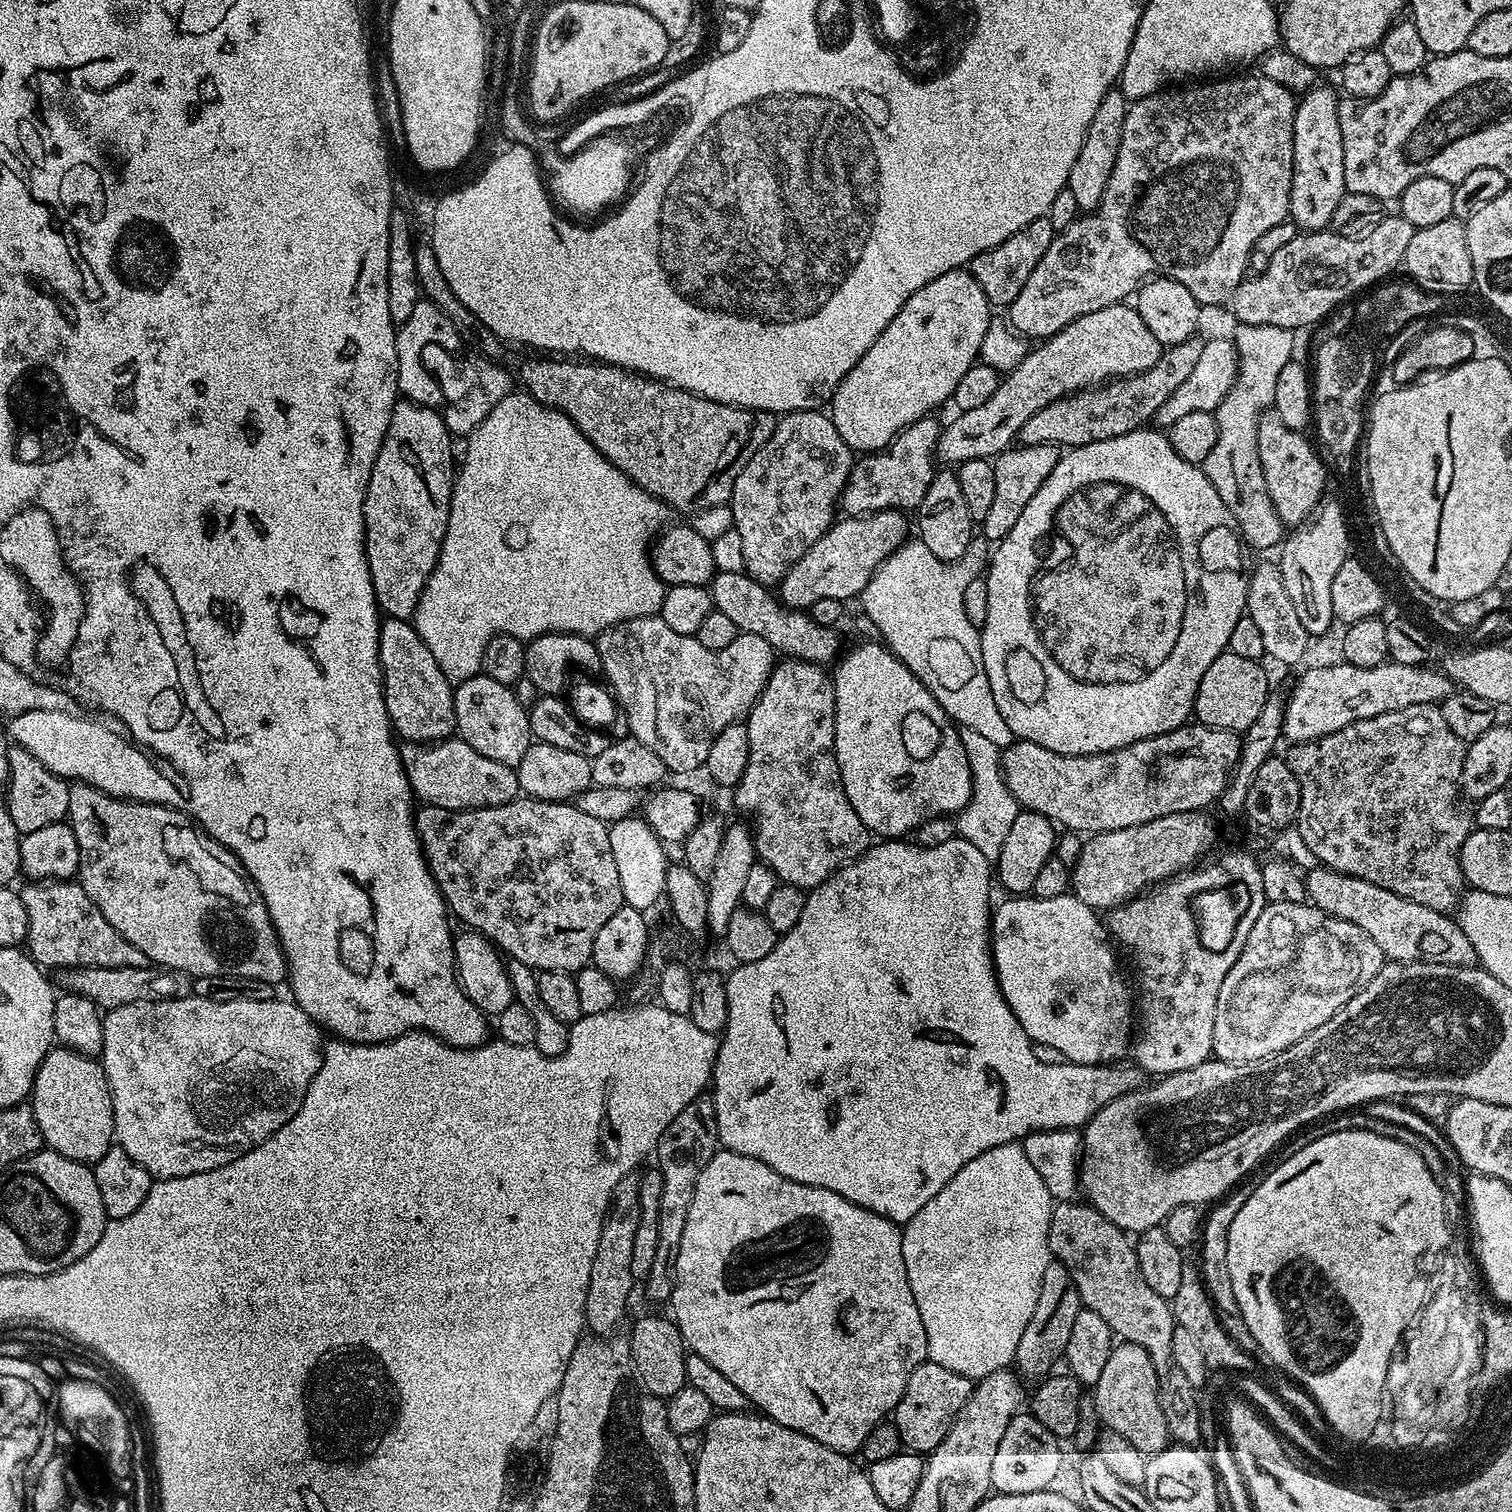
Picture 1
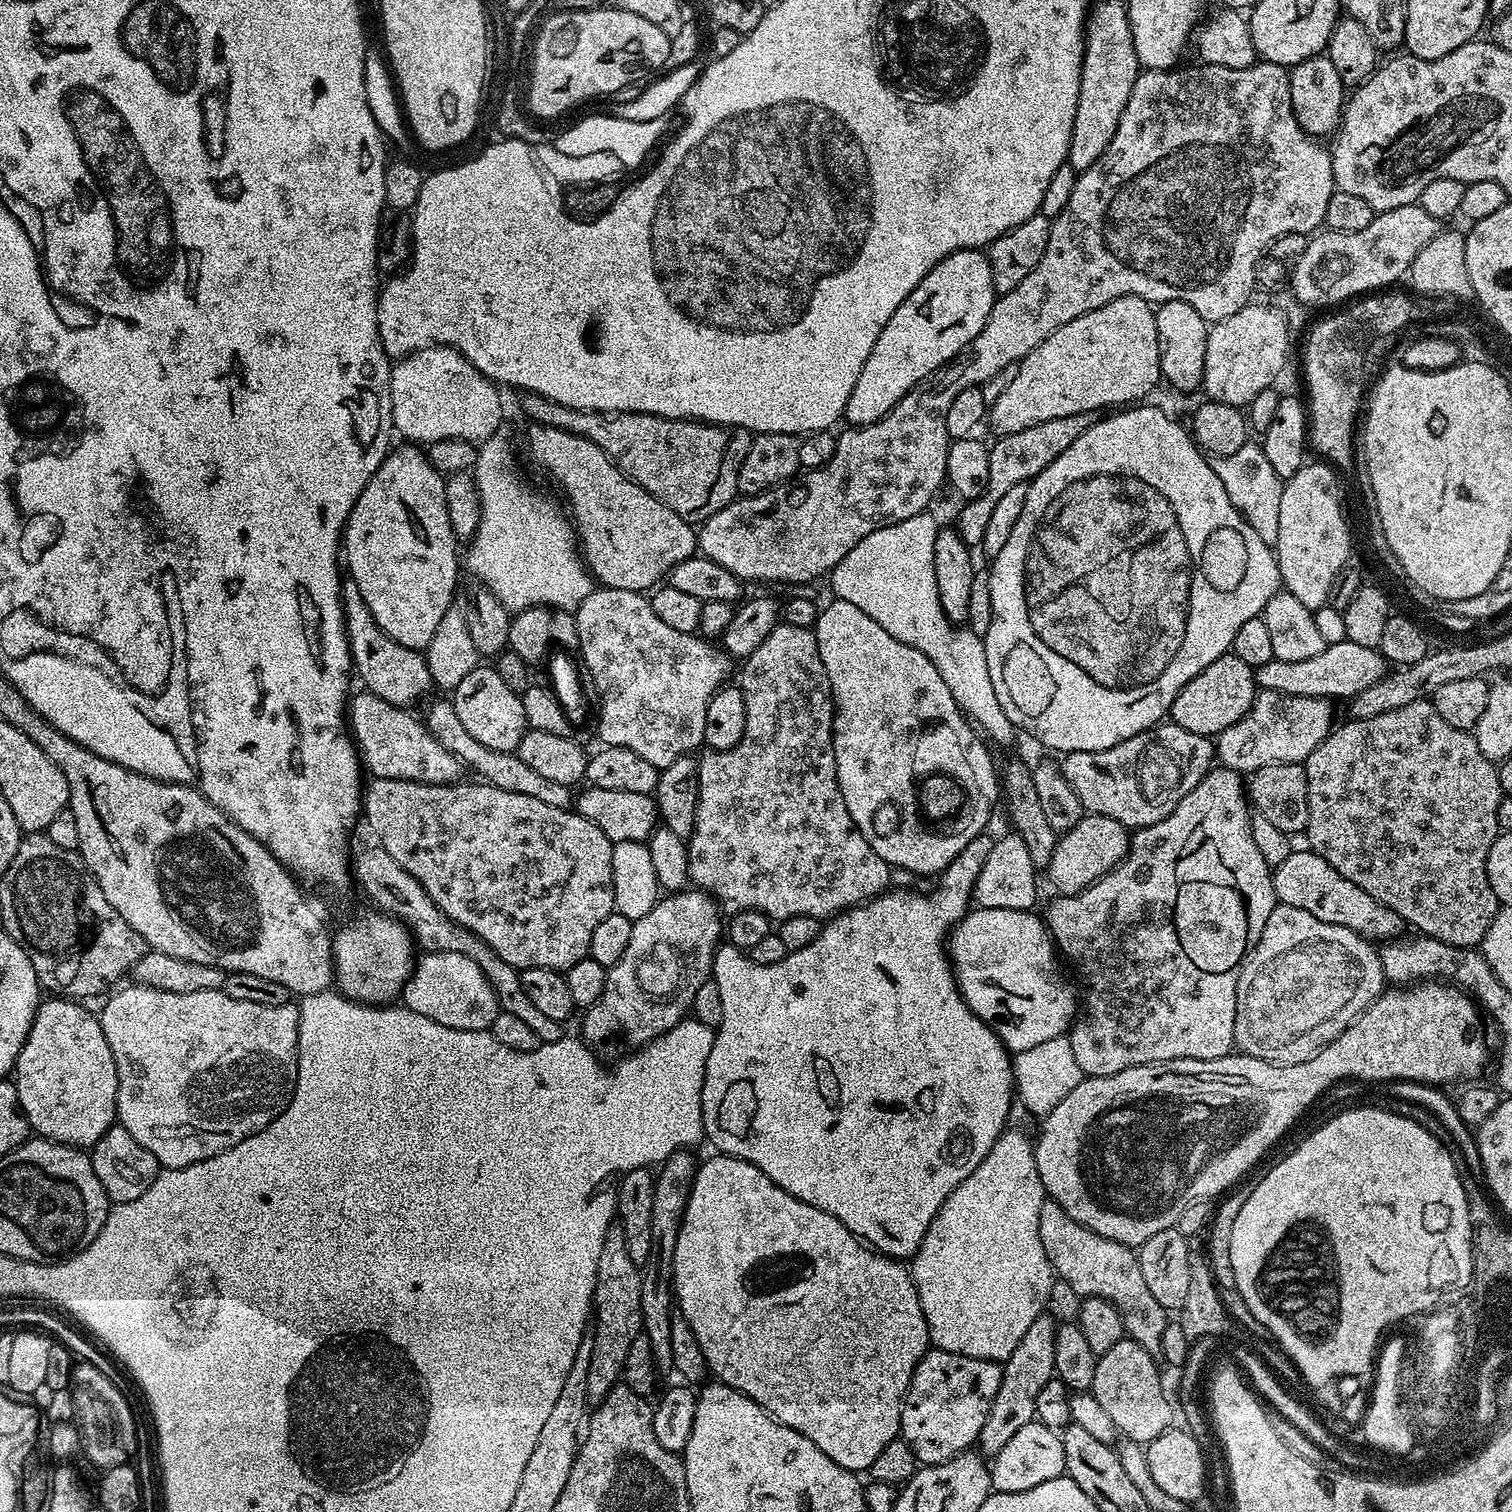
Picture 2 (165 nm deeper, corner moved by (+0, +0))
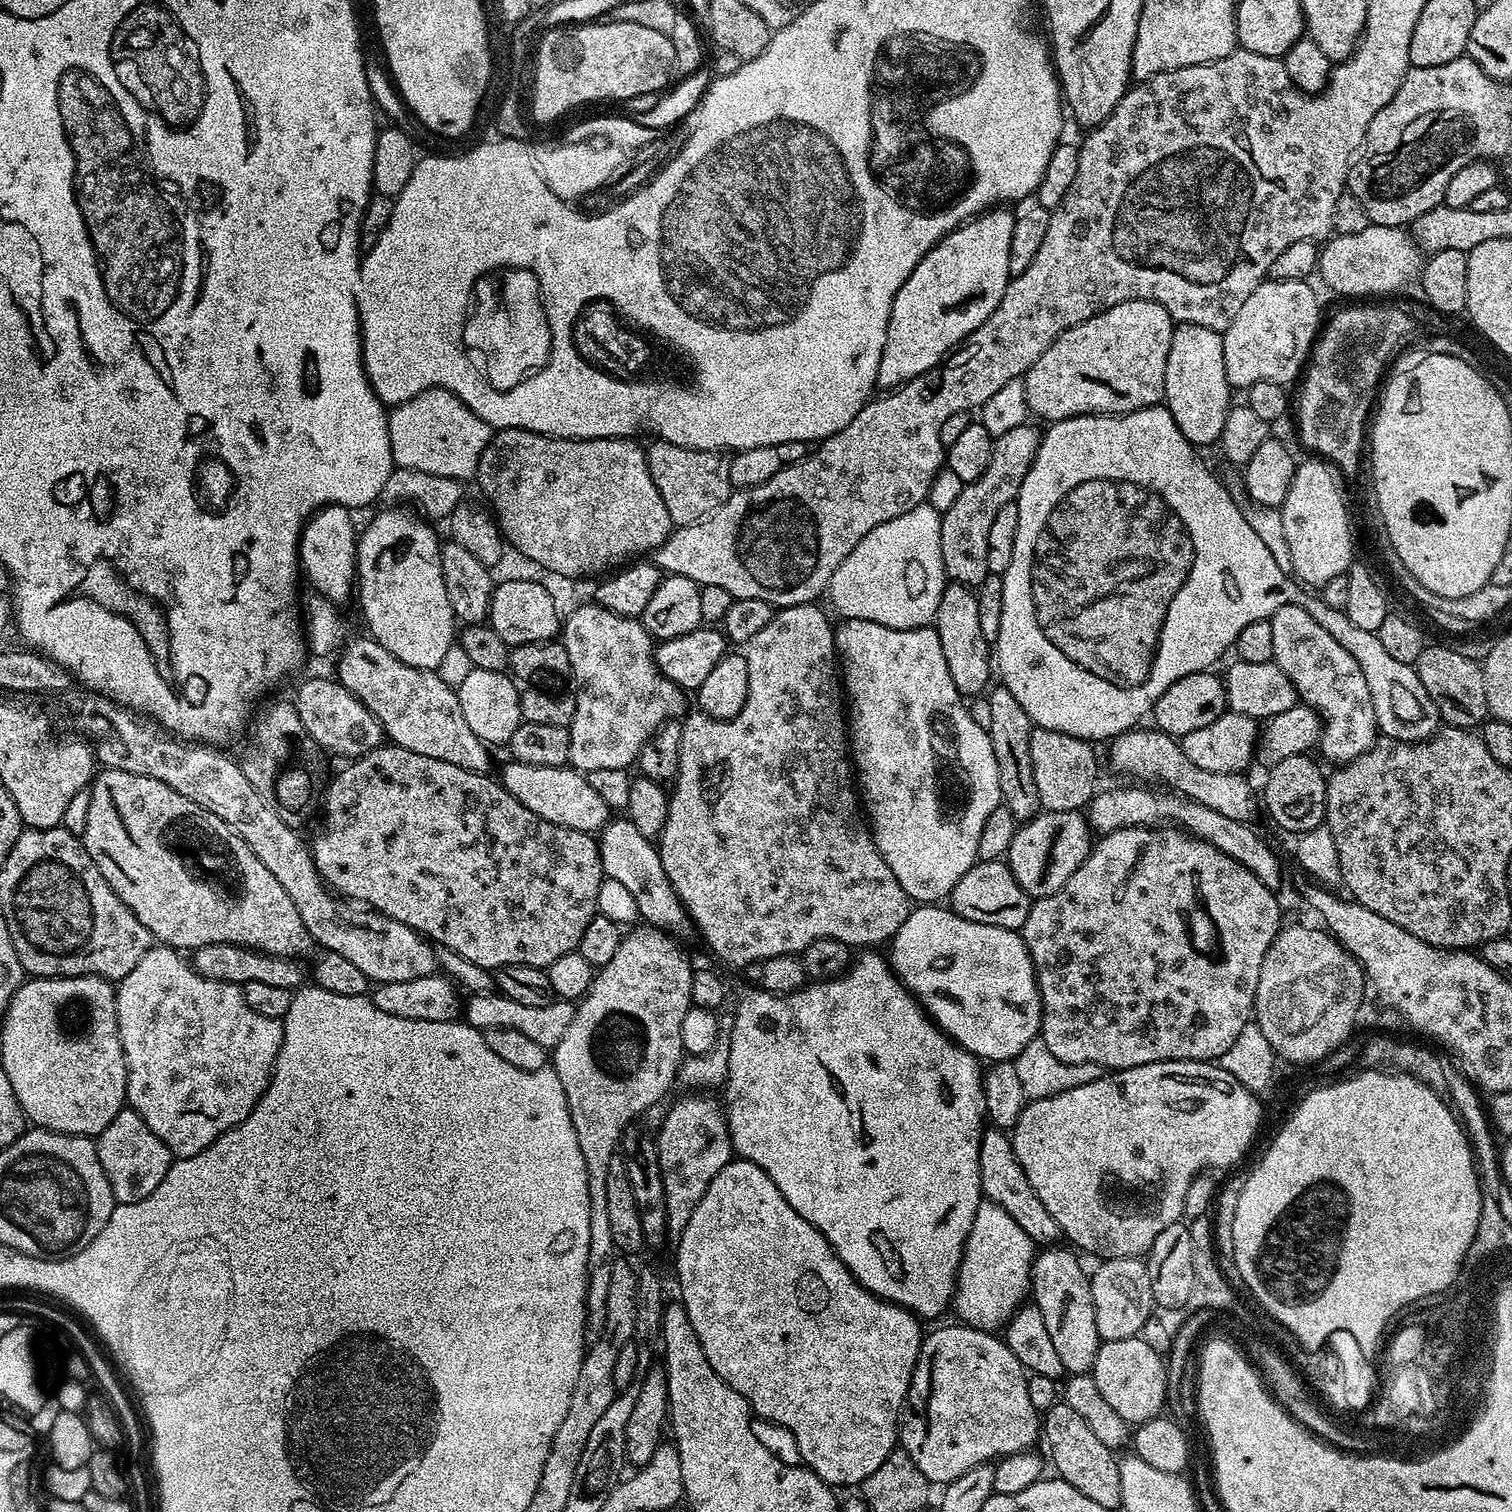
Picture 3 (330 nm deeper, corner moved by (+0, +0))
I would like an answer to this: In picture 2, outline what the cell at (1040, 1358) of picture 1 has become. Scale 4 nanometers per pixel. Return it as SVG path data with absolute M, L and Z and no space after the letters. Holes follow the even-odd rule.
M1045 1314L1030 1322L1030 1330L1022 1334L1022 1342L1014 1346L1014 1354L1003 1361L1002 1386L998 1386L998 1394L994 1394L994 1402L990 1406L990 1414L986 1414L986 1426L982 1426L978 1448L985 1457L993 1458L999 1454L1006 1442L1014 1437L1022 1426L1036 1420L1036 1399L1042 1394L1042 1388L1053 1380L1054 1338L1058 1327L1051 1315Z

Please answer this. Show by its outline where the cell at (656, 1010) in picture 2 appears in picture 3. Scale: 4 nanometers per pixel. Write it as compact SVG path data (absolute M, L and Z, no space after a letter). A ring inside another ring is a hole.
M651 926L633 927L632 933L621 939L614 958L595 973L588 995L579 1001L572 1015L566 1034L551 1049L550 1064L558 1078L562 1078L562 1090L566 1090L566 1102L574 1132L578 1134L578 1146L588 1171L590 1194L590 1254L588 1255L588 1293L586 1294L586 1318L584 1319L585 1345L598 1342L606 1326L606 1297L610 1291L610 1270L618 1253L610 1231L610 1218L606 1214L606 1170L617 1155L624 1139L624 1131L633 1123L635 1116L648 1112L677 1083L680 1065L686 1059L682 1046L682 1018L691 1010L690 986L694 964L675 944L669 933Z

